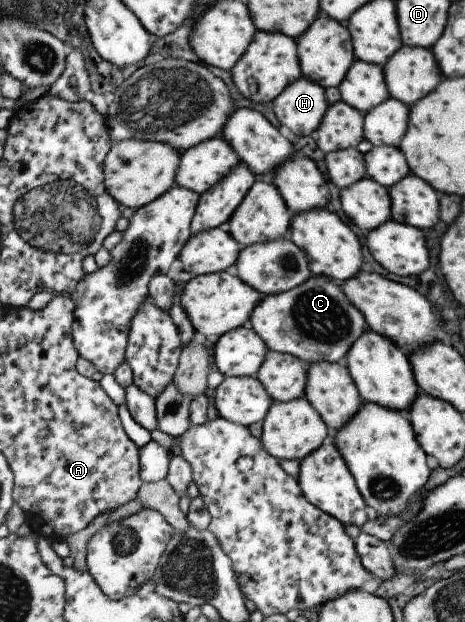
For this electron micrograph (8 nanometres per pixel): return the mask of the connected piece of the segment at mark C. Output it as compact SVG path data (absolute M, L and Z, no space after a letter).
M313 275L293 290L266 295L250 316L249 326L269 345L270 351L298 356L311 365L344 361L352 344L366 332L364 322L364 314L350 304L334 278Z

